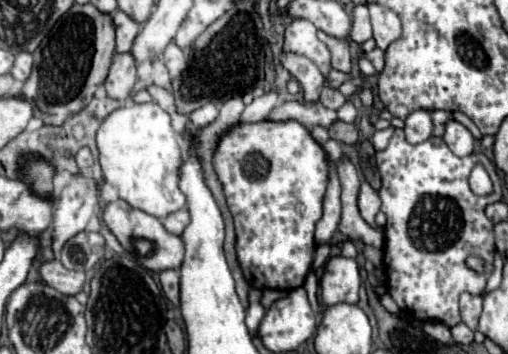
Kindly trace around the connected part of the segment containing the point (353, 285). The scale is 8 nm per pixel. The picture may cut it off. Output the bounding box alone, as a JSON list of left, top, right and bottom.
[320,257,360,305]

